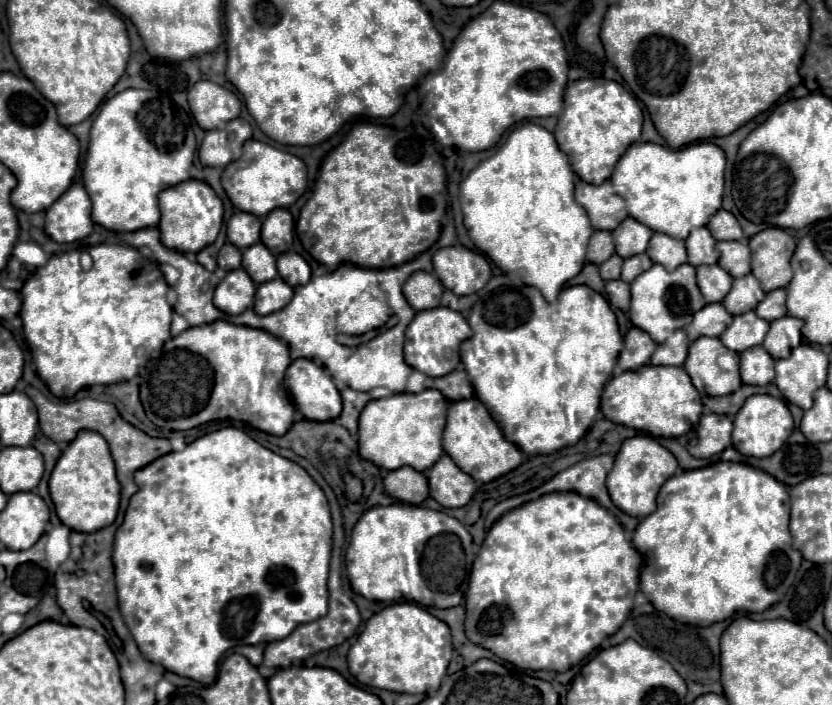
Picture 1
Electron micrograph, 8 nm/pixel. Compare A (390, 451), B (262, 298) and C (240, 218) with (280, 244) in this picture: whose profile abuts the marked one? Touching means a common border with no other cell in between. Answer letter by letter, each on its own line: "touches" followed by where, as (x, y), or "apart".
A: apart
B: apart
C: touches (260, 229)

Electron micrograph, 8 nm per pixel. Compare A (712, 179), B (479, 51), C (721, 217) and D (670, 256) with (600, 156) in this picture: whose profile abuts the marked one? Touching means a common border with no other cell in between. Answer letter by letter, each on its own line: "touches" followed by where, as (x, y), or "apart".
A: touches (622, 155)
B: touches (563, 100)
C: apart
D: apart

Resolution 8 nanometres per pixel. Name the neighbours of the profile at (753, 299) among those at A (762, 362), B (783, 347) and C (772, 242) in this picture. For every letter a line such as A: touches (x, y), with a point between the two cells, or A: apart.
A: apart
B: apart
C: touches (758, 281)

